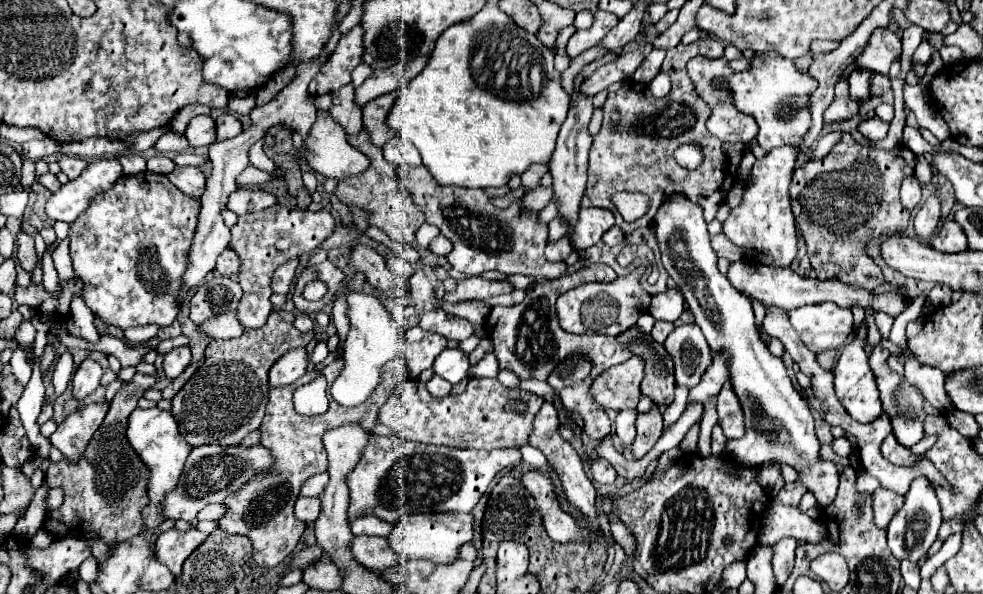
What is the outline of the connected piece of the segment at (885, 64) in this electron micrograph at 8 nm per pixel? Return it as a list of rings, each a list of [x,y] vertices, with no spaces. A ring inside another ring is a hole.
[[[876,28],[862,50],[862,54],[856,56],[858,68],[868,68],[872,72],[888,74],[892,60],[902,52],[900,38],[890,28]]]

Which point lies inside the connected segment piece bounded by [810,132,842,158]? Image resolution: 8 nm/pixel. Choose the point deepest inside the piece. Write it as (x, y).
(824, 144)

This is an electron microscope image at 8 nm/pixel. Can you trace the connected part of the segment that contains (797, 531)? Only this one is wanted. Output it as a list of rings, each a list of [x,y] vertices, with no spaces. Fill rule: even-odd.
[[[772,498],[764,516],[764,528],[760,530],[760,544],[774,544],[786,536],[810,544],[820,544],[826,534],[828,532],[822,520],[802,514],[796,506],[782,506]]]

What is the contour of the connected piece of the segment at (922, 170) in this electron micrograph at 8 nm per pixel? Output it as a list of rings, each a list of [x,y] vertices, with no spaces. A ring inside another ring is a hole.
[[[923,155],[916,156],[916,165],[914,173],[921,186],[931,181],[933,177],[931,167]]]

